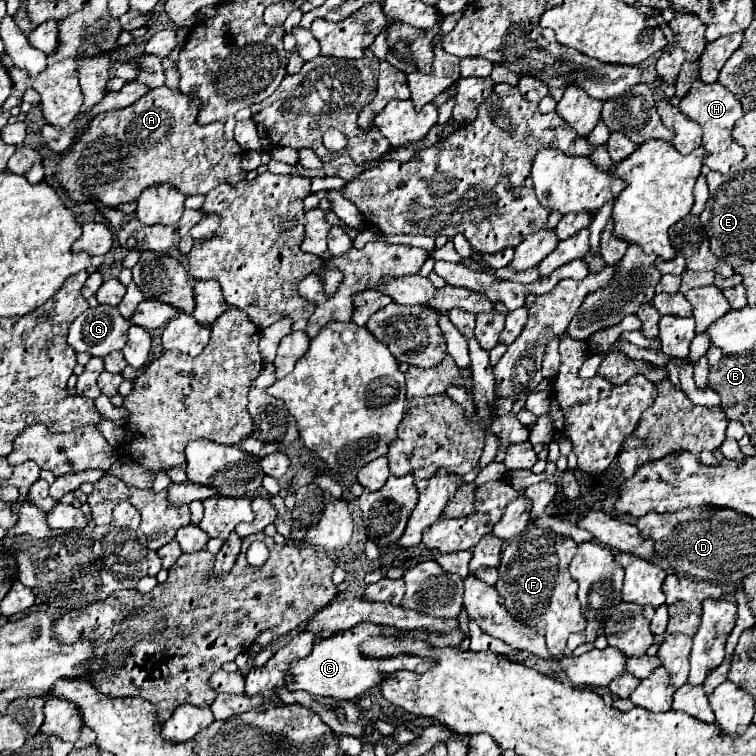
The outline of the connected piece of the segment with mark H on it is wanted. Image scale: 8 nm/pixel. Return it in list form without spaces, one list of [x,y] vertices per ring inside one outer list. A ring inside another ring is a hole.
[[[697,78],[691,84],[689,92],[683,96],[679,108],[687,118],[695,120],[703,128],[703,146],[705,146],[705,154],[707,154],[703,158],[703,164],[709,166],[709,170],[727,174],[731,166],[735,166],[735,164],[739,164],[743,160],[743,148],[731,136],[733,124],[743,116],[743,108],[741,108],[741,102],[737,100],[737,96],[731,94],[731,90],[727,90],[719,82],[707,84],[707,82]]]

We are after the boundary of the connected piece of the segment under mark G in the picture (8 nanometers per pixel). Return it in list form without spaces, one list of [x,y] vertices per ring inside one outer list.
[[[115,306],[87,308],[69,328],[67,342],[75,352],[87,352],[91,356],[107,356],[115,350],[123,350],[127,330],[131,322],[125,320]]]

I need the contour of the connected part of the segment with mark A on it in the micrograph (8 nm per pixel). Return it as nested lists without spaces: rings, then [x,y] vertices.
[[[167,86],[153,88],[139,102],[113,110],[107,114],[97,114],[89,126],[89,130],[69,146],[69,150],[61,156],[57,166],[57,180],[69,192],[69,198],[75,202],[101,202],[105,206],[119,206],[123,202],[135,202],[139,194],[153,184],[173,184],[185,196],[191,194],[207,194],[221,182],[237,184],[245,180],[245,172],[241,170],[241,146],[237,142],[225,140],[225,122],[213,122],[207,126],[199,126],[195,122],[199,114],[199,98],[187,98],[181,90],[171,90]]]

